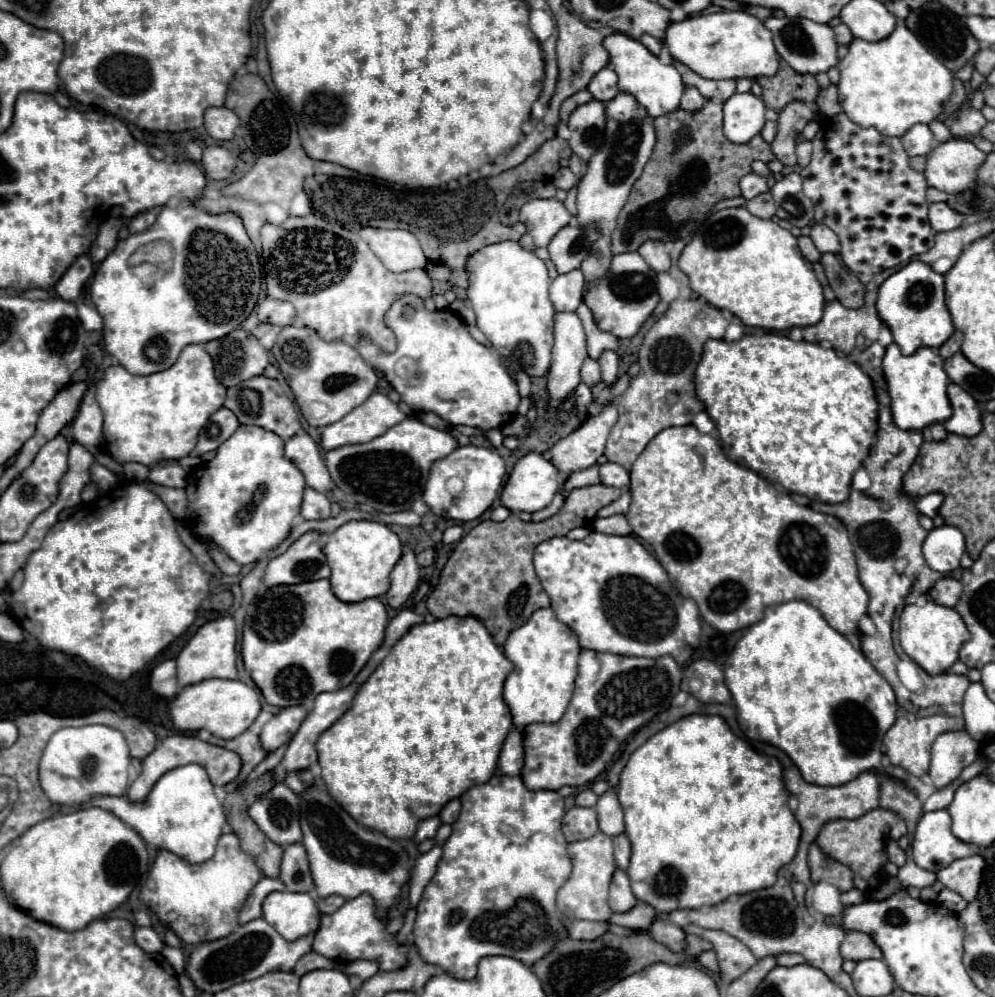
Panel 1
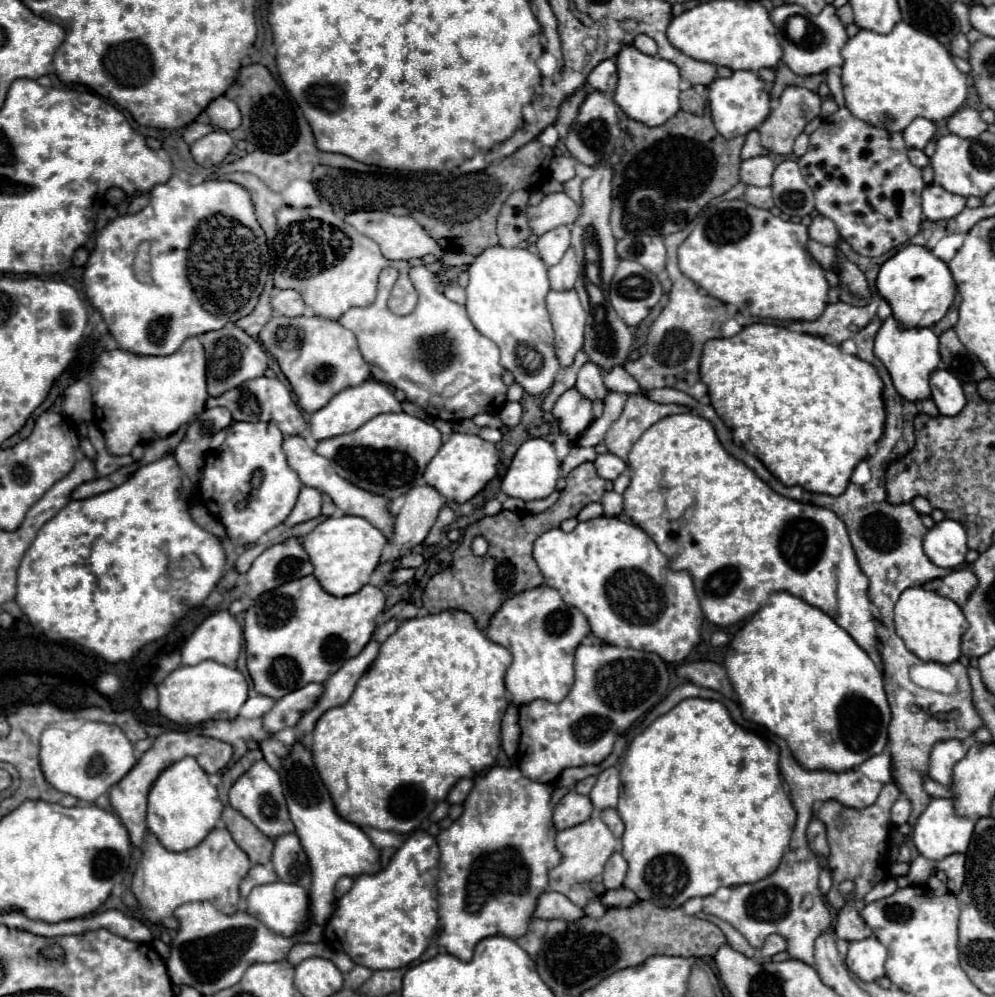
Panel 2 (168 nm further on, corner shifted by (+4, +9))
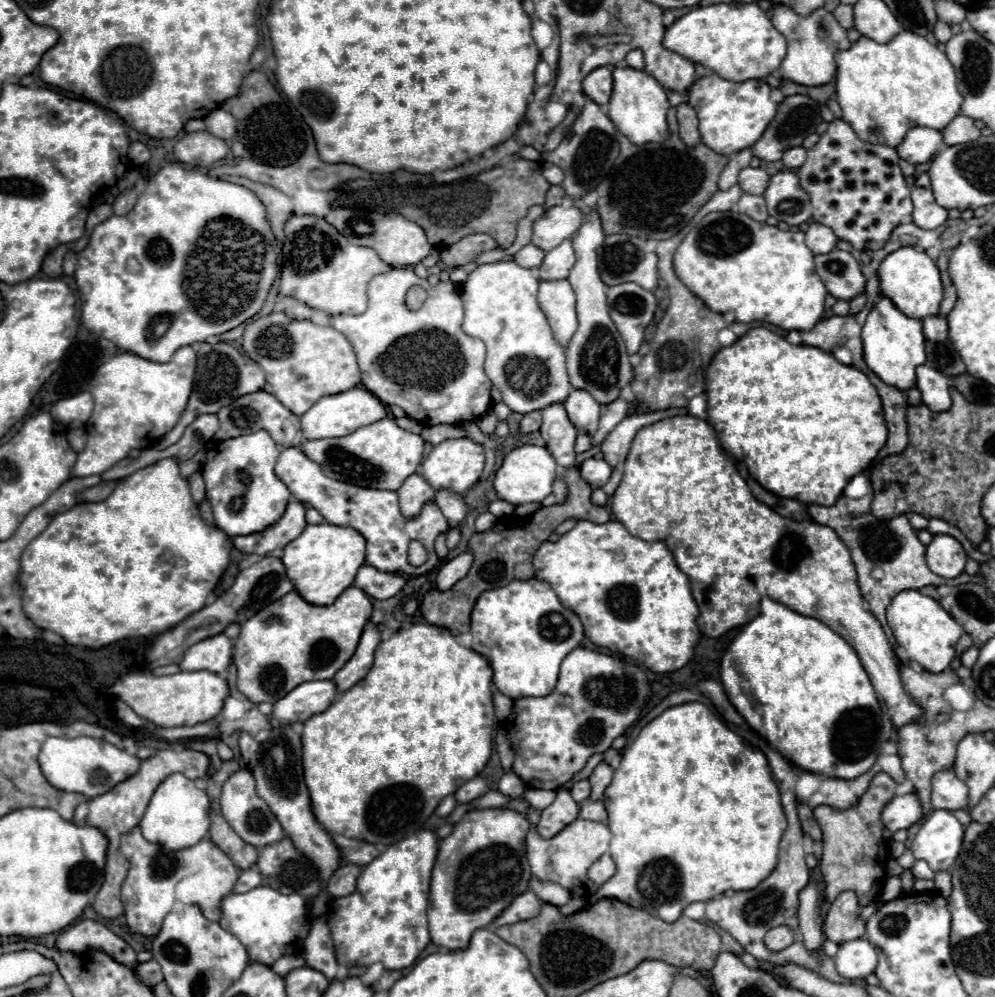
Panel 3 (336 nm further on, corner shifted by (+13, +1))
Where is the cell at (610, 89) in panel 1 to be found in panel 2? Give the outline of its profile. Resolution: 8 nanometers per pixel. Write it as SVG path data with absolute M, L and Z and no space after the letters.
M607 59L607 61L601 61L593 71L591 75L587 77L587 83L601 91L601 93L613 93L615 87L617 87L617 67L615 67L615 61L613 59Z

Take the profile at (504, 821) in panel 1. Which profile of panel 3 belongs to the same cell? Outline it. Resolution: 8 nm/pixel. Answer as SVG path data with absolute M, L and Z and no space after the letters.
M474 809L466 813L446 839L438 843L438 857L432 869L428 923L432 943L444 951L464 951L476 929L488 927L512 901L530 887L530 865L526 859L526 835L530 821L514 809Z

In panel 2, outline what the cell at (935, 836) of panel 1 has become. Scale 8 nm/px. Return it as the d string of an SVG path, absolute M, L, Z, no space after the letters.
M931 799L929 807L917 819L917 825L913 829L913 843L923 857L929 857L931 861L941 861L947 855L965 853L973 835L973 825L975 821L971 817L961 817L955 813L953 799Z

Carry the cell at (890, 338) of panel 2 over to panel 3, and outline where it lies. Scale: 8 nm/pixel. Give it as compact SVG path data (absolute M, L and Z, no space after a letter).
M882 297L880 303L870 311L864 329L862 329L862 343L864 343L864 361L866 365L888 385L908 391L916 385L916 367L926 363L926 341L922 333L922 321L910 319L896 309L896 305Z

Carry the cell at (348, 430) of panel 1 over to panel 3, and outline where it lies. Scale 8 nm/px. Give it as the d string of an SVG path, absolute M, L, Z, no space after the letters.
M362 385L338 393L338 395L328 395L322 397L318 403L314 403L304 415L302 415L302 433L304 439L330 439L330 437L344 437L352 431L356 431L358 427L370 425L372 421L380 421L386 419L388 411L384 407L384 403L370 393L368 389L364 389Z

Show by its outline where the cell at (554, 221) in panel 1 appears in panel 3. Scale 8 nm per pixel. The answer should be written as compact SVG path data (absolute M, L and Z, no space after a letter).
M556 205L544 211L540 219L534 221L532 243L544 251L554 249L564 239L570 239L572 233L580 227L582 213L574 205Z

